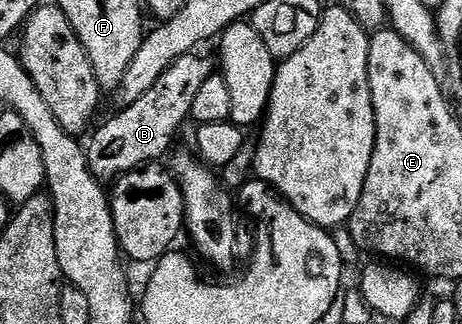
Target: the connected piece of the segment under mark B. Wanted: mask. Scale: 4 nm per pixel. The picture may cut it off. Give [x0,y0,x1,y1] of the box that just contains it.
[85,54,212,182]

